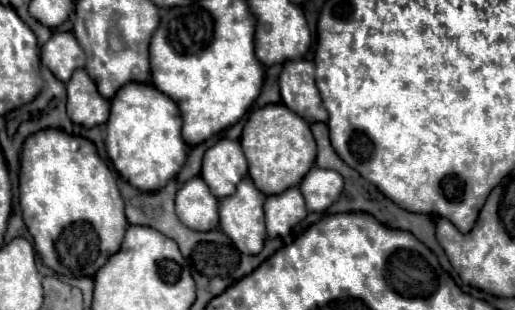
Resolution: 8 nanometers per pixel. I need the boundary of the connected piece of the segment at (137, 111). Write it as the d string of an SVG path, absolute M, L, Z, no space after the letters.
M130 82L122 86L110 102L110 118L106 126L106 150L128 184L138 190L152 192L166 186L182 168L188 146L180 136L182 116L178 106L152 84Z

